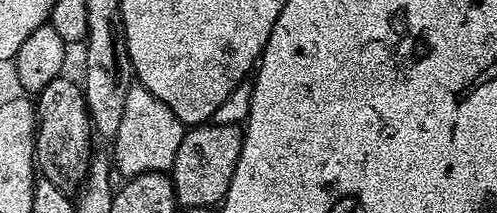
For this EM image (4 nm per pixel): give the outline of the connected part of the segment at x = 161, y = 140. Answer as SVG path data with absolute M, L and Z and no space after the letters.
M131 84L128 99L124 99L124 119L120 123L118 133L112 139L112 165L115 170L129 179L145 173L166 173L173 169L176 151L180 151L180 143L184 126L181 119L172 112L152 91L143 85Z

